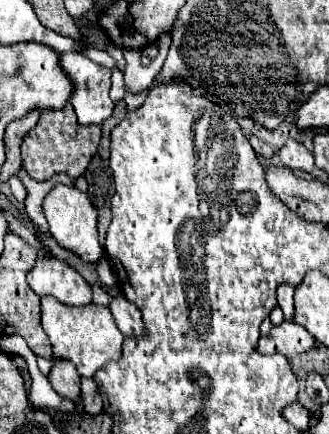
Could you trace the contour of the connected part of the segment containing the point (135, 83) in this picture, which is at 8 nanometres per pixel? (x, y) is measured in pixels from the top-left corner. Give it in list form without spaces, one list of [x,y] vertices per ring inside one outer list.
[[[162,33],[156,41],[158,45],[158,55],[152,59],[152,63],[148,66],[142,66],[140,59],[142,52],[140,49],[123,49],[123,55],[126,60],[126,67],[124,69],[124,81],[126,81],[126,89],[132,93],[150,89],[154,85],[156,75],[162,71],[162,65],[168,57],[168,49],[172,43],[172,35],[170,33]]]

